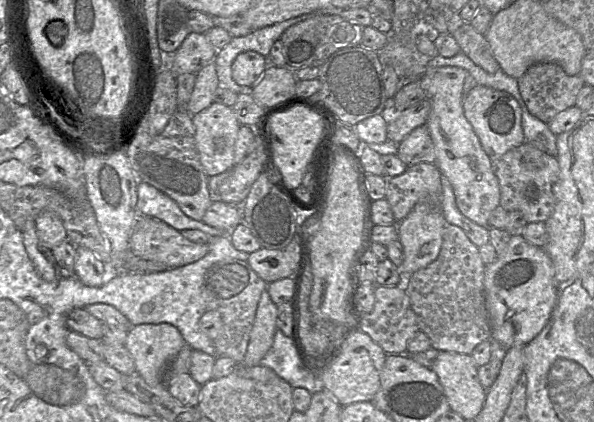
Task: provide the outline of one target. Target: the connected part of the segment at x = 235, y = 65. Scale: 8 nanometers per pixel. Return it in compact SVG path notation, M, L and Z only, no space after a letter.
M242 52L231 65L232 79L240 86L253 87L269 65L267 57L258 52Z

